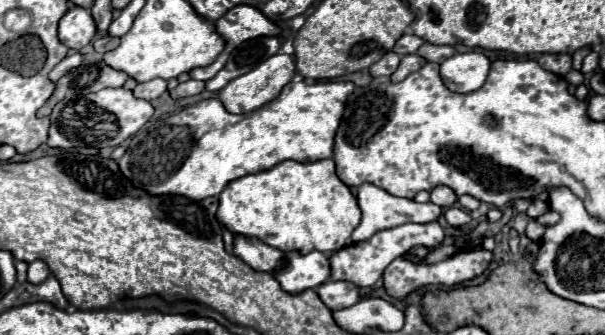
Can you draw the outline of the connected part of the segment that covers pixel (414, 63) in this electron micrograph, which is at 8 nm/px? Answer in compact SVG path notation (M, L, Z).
M407 54L407 56L403 56L401 62L399 62L399 68L391 74L391 82L401 82L403 78L407 78L411 72L419 70L425 64L427 64L427 60L421 58L419 54Z

